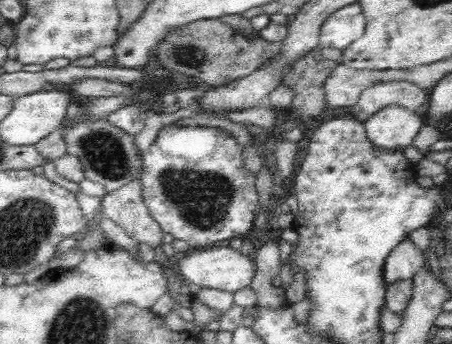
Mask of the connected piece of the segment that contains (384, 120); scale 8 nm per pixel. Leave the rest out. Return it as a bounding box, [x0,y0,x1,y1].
[364,106,421,151]

